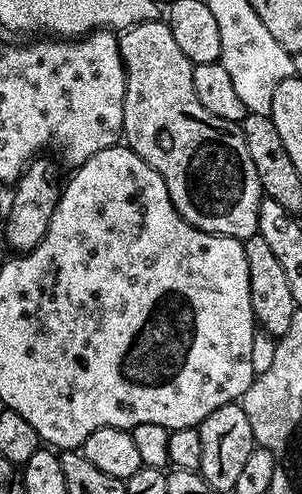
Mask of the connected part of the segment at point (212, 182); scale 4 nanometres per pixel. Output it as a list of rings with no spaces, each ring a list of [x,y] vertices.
[[[153,19],[135,27],[125,28],[118,35],[118,48],[120,49],[120,57],[126,74],[124,121],[122,122],[122,133],[125,142],[140,158],[148,161],[148,165],[152,165],[152,169],[156,169],[156,173],[160,173],[160,177],[164,177],[164,185],[168,185],[168,197],[172,197],[172,205],[178,211],[180,218],[188,221],[188,225],[213,235],[223,235],[224,237],[232,237],[243,241],[251,239],[253,235],[257,235],[258,207],[262,203],[264,196],[260,185],[260,177],[256,177],[256,165],[252,165],[252,157],[248,154],[248,145],[244,145],[244,133],[239,124],[224,121],[224,117],[212,117],[212,113],[208,113],[208,109],[204,109],[204,105],[200,105],[200,101],[196,97],[196,89],[192,89],[194,64],[191,63],[188,57],[184,57],[184,52],[180,50],[180,45],[176,45],[169,22]]]

